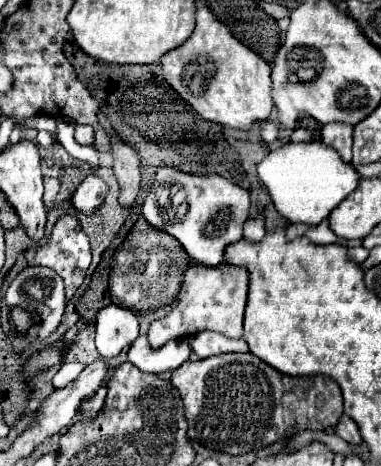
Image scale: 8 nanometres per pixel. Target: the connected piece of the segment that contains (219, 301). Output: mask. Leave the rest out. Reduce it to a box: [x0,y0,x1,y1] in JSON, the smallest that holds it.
[149,264,249,348]

